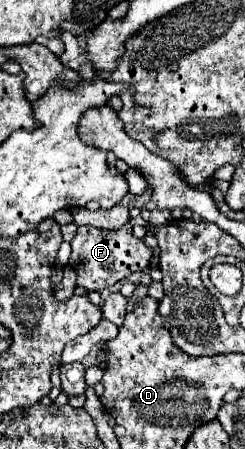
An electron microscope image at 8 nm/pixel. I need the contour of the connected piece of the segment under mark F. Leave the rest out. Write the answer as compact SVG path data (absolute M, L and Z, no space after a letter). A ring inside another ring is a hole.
M125 224L113 231L102 230L93 226L79 226L77 234L71 242L73 252L69 266L77 270L77 284L87 290L103 290L111 288L121 278L141 272L149 266L151 260L151 248L143 244L143 240L137 240L131 232L131 224Z

